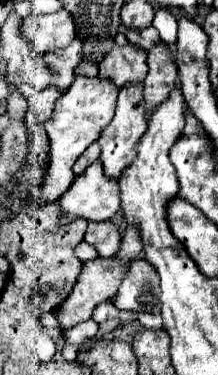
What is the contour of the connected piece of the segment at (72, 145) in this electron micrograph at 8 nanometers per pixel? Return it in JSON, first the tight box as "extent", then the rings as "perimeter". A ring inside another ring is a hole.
{"extent":[32,77,118,203],"perimeter":[[[76,77],[70,89],[56,101],[52,117],[44,123],[50,141],[50,151],[48,151],[46,175],[38,183],[38,189],[34,189],[32,193],[32,197],[38,203],[54,203],[68,191],[68,187],[74,181],[72,165],[86,151],[86,147],[100,137],[102,129],[112,121],[116,99],[118,99],[118,89],[108,79]]]}

